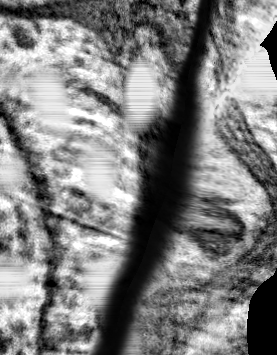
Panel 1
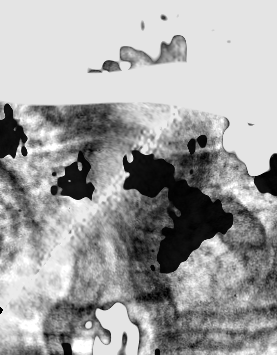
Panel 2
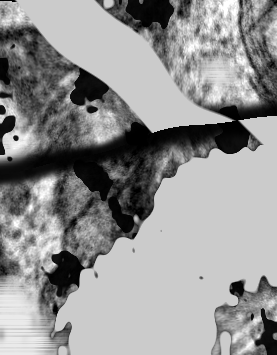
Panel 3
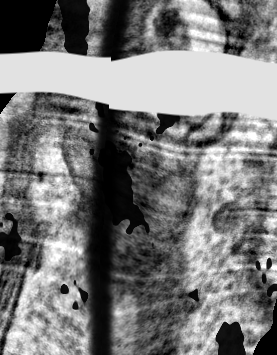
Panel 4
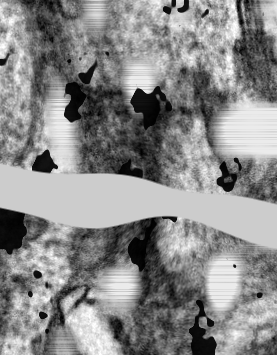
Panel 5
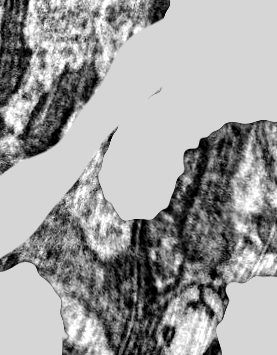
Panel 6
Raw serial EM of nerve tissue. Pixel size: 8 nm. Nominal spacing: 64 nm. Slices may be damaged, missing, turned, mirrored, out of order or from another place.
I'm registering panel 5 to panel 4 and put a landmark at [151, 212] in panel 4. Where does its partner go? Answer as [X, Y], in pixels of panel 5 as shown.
[112, 163]

